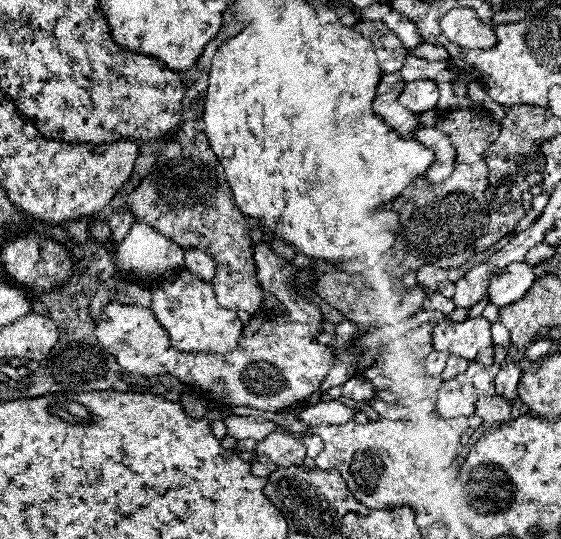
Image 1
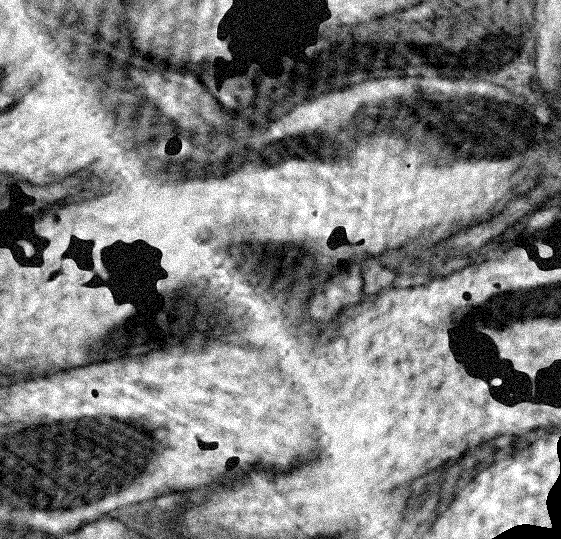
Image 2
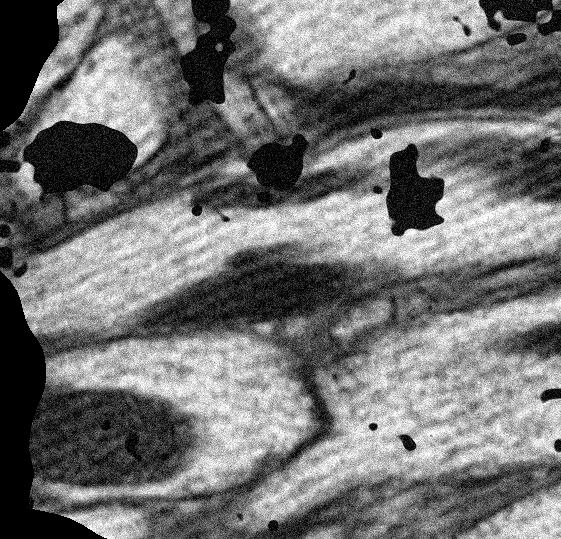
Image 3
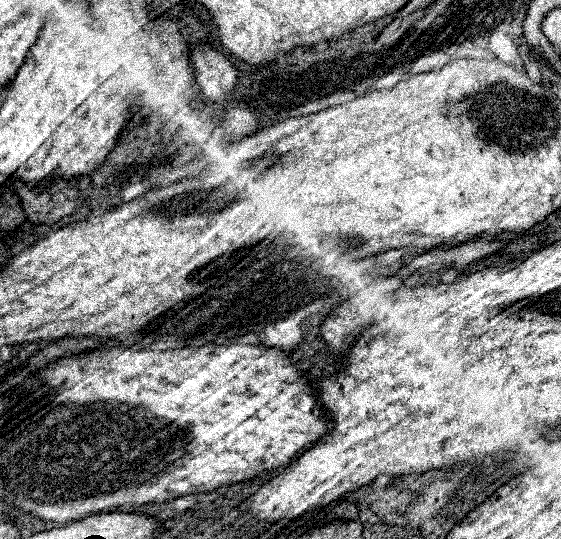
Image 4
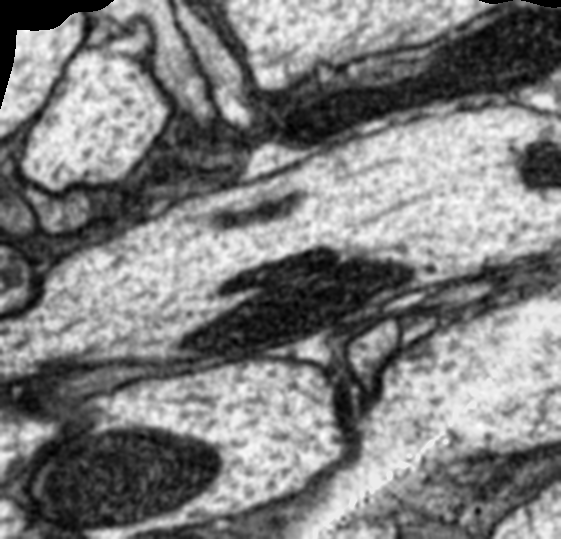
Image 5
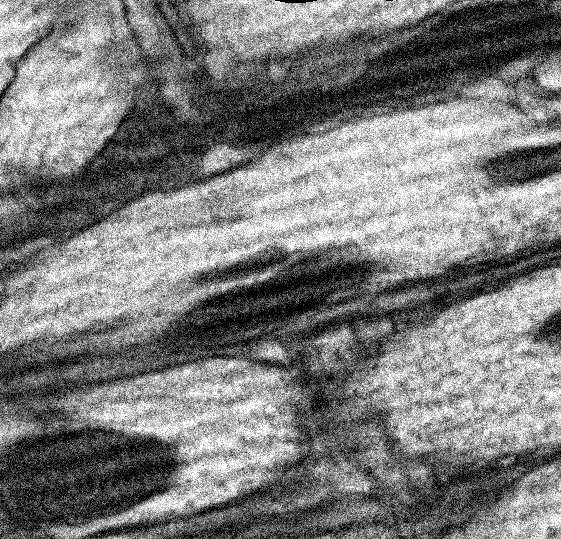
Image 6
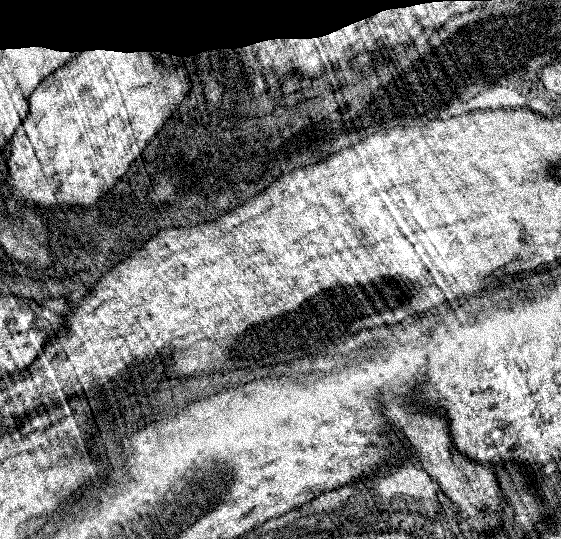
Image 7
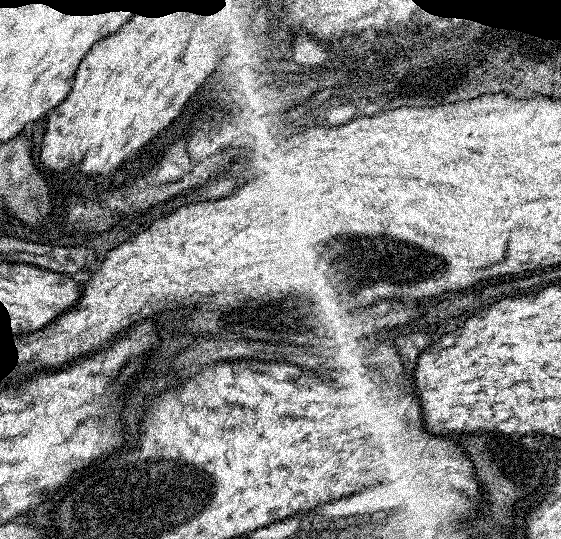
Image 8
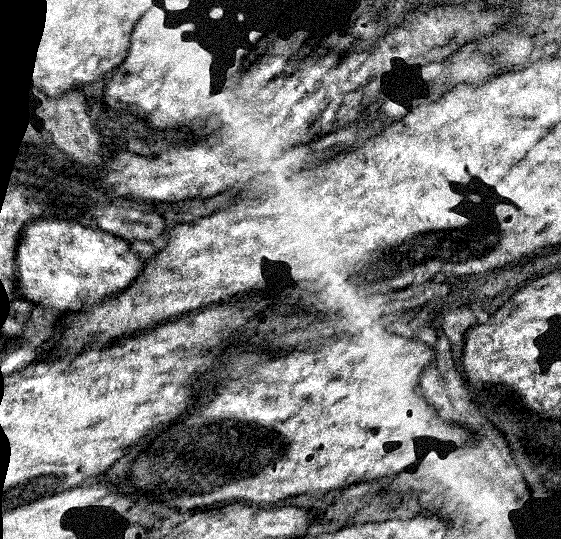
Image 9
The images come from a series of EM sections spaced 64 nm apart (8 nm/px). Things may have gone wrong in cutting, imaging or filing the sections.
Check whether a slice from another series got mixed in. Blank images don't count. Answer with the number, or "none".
1

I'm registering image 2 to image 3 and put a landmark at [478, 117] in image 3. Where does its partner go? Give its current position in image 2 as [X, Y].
[428, 76]

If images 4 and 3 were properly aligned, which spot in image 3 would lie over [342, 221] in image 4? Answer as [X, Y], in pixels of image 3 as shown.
[390, 249]

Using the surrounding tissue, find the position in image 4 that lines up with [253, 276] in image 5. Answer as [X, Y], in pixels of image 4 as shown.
[227, 260]

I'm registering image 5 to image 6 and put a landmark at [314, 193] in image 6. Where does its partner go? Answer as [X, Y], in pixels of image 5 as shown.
[362, 193]

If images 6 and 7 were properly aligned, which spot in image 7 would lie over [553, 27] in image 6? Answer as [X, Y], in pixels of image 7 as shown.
[557, 35]

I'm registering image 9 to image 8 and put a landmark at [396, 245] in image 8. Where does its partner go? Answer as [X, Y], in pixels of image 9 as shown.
[448, 234]

